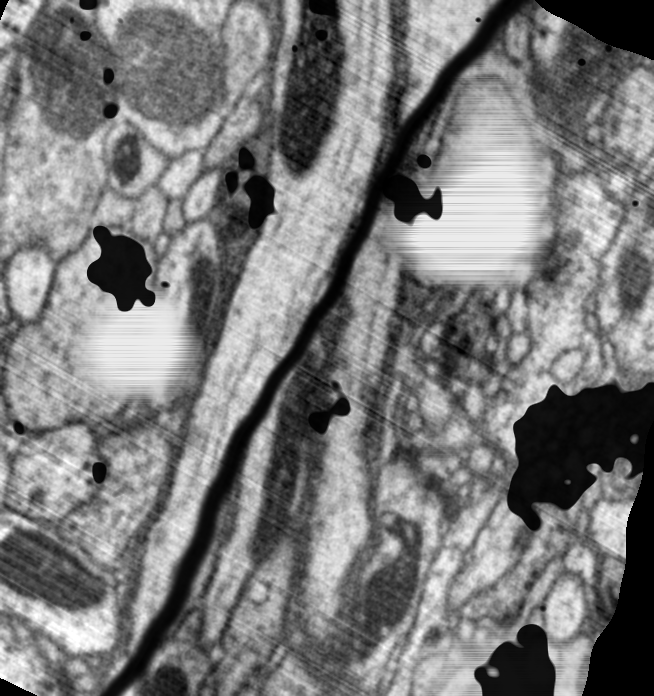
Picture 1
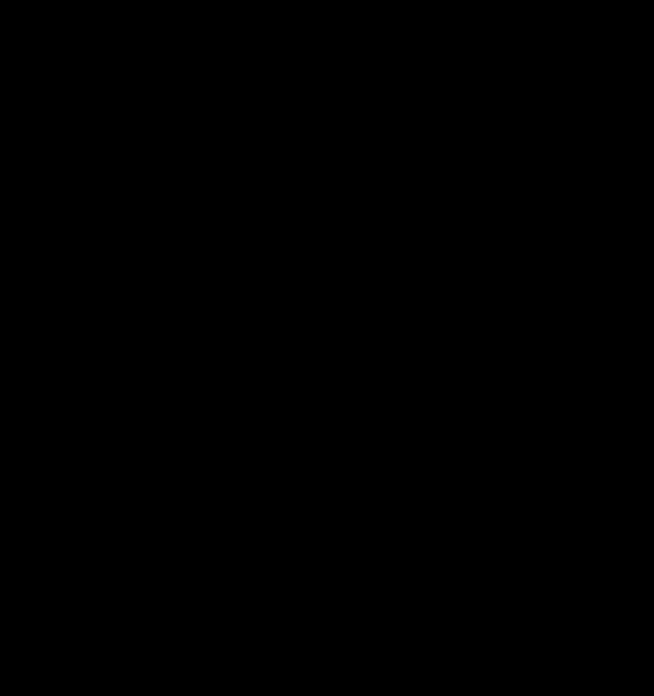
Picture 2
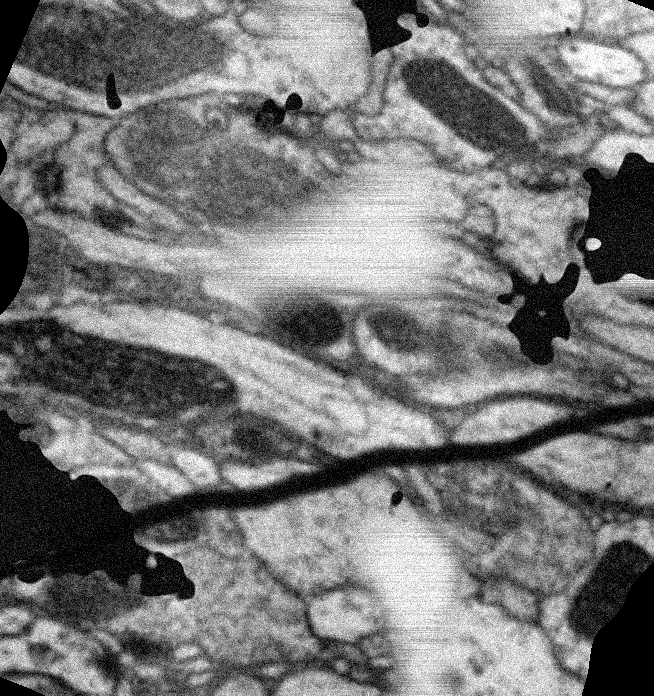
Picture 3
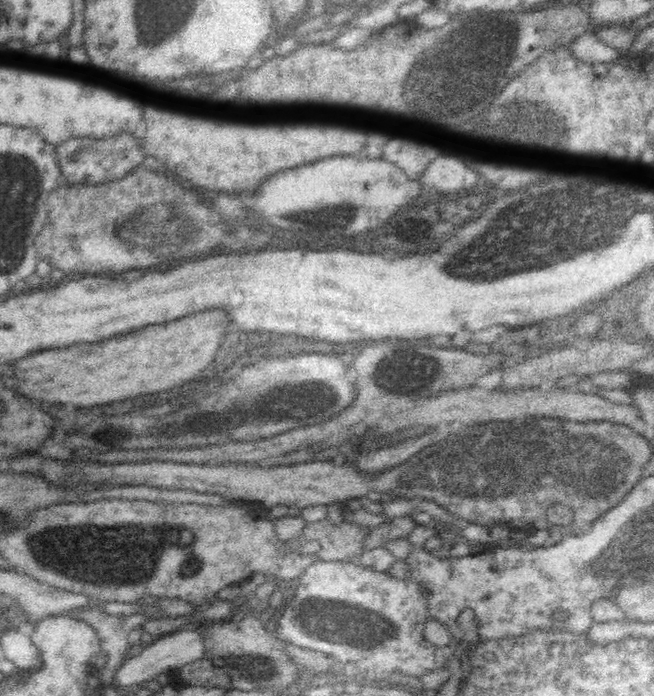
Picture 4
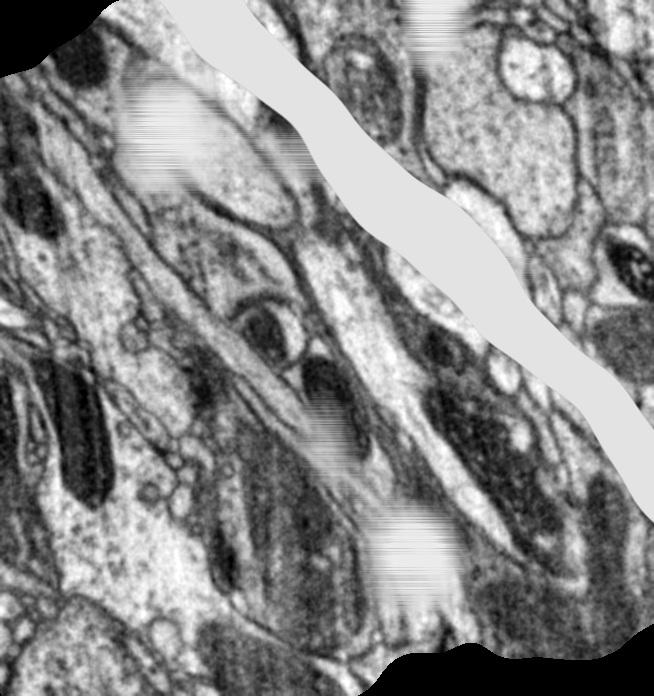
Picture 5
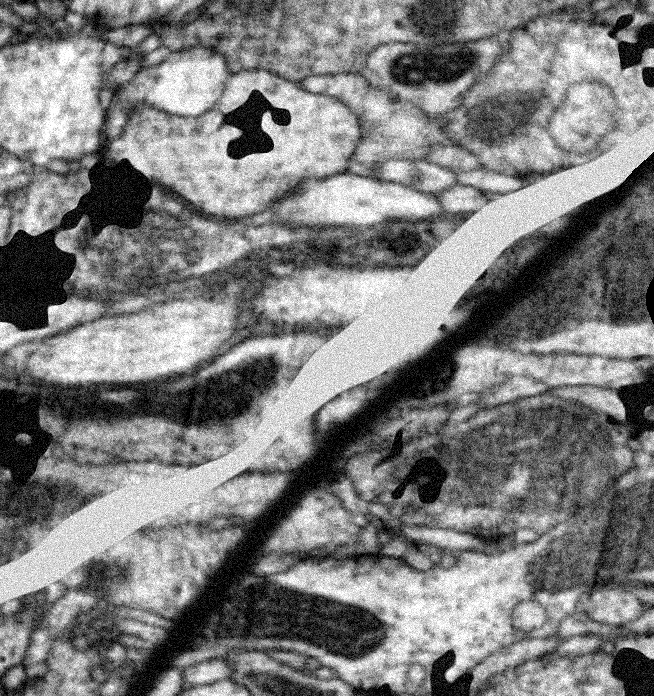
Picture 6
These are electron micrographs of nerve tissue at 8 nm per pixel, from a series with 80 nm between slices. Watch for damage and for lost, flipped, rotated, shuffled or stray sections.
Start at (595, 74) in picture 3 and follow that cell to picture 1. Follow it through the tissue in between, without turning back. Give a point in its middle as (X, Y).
(565, 609)

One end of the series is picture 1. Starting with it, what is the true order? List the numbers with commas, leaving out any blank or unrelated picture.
1, 4, 3, 5, 6

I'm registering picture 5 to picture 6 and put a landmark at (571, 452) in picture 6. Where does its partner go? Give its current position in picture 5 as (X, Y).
(331, 610)

